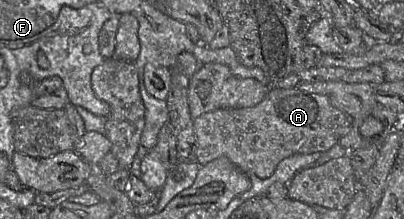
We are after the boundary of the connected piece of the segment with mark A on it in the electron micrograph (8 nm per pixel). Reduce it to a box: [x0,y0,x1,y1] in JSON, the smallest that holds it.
[193,87,352,178]

